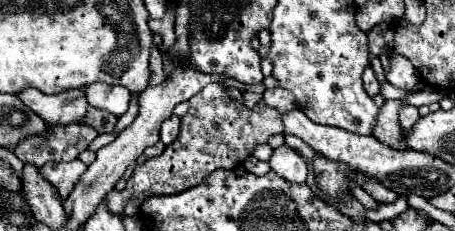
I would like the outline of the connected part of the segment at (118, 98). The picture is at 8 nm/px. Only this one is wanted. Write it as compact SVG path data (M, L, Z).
M93 83L93 85L85 87L85 97L87 97L91 107L105 109L105 111L113 113L115 117L119 117L119 115L123 115L127 111L131 93L129 93L129 89L125 89L121 85Z

